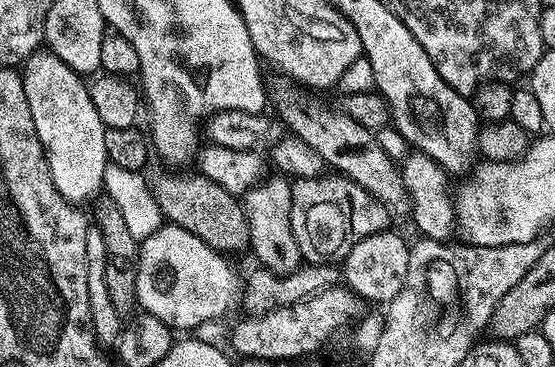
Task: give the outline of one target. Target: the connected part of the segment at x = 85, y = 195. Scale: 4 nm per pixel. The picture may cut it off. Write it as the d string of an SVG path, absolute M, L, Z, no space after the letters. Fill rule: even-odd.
M49 50L35 52L22 61L21 75L25 86L25 98L29 98L29 110L33 110L33 126L37 126L37 138L49 162L49 174L53 174L53 186L57 186L63 197L76 206L82 205L82 200L90 201L102 189L103 175L109 163L105 154L107 127L103 125L101 117L93 107L90 87L80 73L65 66L65 62L61 62L61 58L57 58Z

